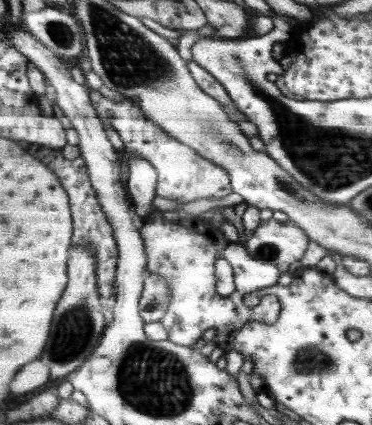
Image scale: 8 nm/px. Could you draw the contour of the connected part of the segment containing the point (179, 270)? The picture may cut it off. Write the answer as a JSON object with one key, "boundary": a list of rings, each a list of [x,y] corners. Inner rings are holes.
{"boundary":[[[151,210],[146,214],[143,223],[142,238],[146,241],[151,272],[161,273],[161,277],[167,278],[170,290],[173,291],[170,308],[160,321],[167,331],[169,341],[191,347],[191,344],[195,344],[201,338],[205,330],[217,328],[215,347],[221,348],[224,356],[227,356],[234,344],[235,333],[249,321],[273,324],[281,316],[281,302],[269,302],[269,304],[263,302],[263,306],[253,307],[248,307],[245,303],[247,294],[278,284],[277,280],[282,272],[275,263],[256,259],[243,244],[227,240],[219,228],[211,222],[185,221],[177,211]],[[217,258],[225,258],[233,271],[235,291],[228,297],[217,294],[217,278],[215,278]]]}

